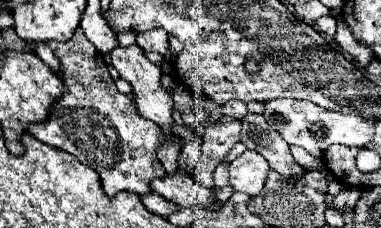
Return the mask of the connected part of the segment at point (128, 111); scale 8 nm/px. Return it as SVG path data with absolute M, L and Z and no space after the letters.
M81 28L75 30L75 36L69 42L49 42L49 48L61 64L65 94L55 100L47 120L31 124L27 132L47 146L77 156L81 164L93 168L99 174L107 196L115 196L121 190L139 196L151 192L149 180L165 176L155 154L157 144L161 142L161 130L137 116L133 96L125 96L115 88L103 54L85 38Z

